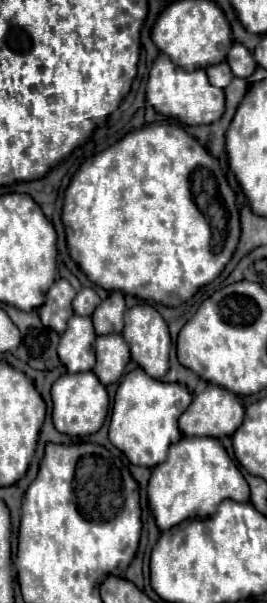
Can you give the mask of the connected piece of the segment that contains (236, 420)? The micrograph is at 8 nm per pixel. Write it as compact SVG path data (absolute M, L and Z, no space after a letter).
M210 384L194 396L190 408L180 416L178 426L184 436L232 436L244 418L240 398L222 386Z

